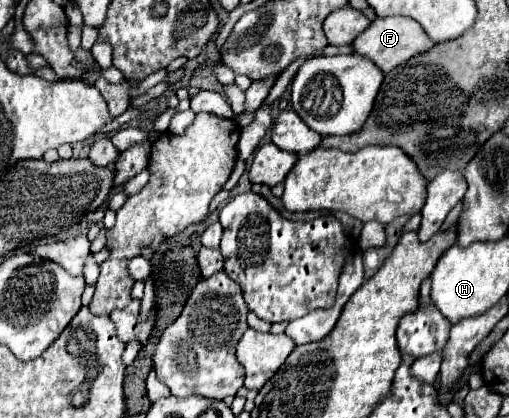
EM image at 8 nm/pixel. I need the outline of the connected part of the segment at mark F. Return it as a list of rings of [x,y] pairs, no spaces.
[[[406,16],[376,18],[370,24],[370,28],[366,28],[366,32],[362,32],[362,36],[358,36],[358,40],[354,40],[354,50],[358,54],[374,60],[374,64],[378,68],[382,68],[382,72],[390,72],[392,68],[400,66],[402,62],[406,62],[414,54],[426,52],[426,48],[432,48],[432,46],[434,46],[434,42],[422,32],[422,26]]]

